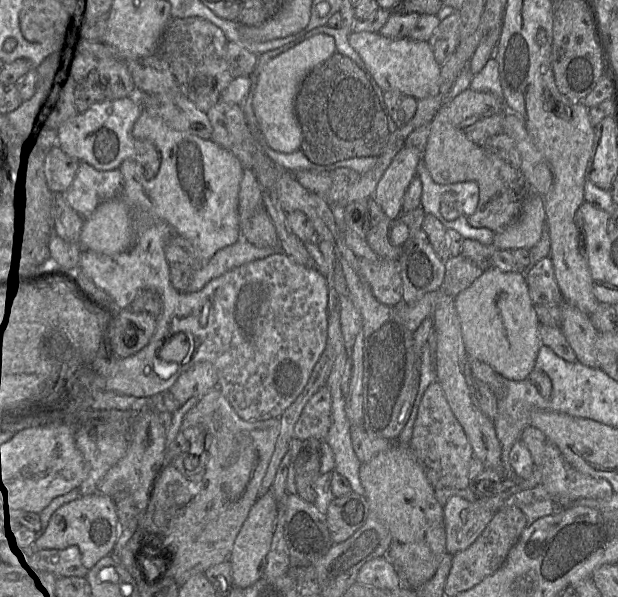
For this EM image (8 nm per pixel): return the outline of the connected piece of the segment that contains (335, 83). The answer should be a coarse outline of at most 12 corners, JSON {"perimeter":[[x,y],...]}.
{"perimeter":[[334,53],[295,96],[318,165],[378,158],[391,134],[365,73]]}

